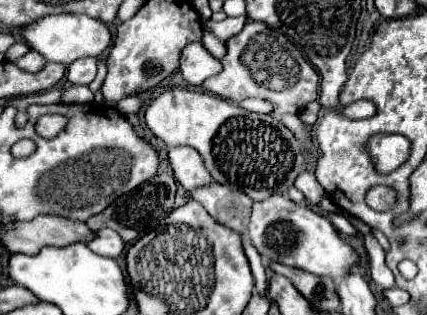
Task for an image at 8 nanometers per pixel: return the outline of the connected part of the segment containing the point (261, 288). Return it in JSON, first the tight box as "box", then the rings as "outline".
{"box":[242,236,268,296],"outline":[[[242,236],[242,246],[244,246],[246,258],[248,258],[248,262],[250,262],[250,268],[252,268],[254,280],[256,280],[256,292],[258,292],[260,296],[266,296],[268,282],[266,282],[266,272],[264,272],[262,258],[260,258],[258,250],[252,246],[252,242],[250,242],[250,238],[248,238],[248,236]]]}

